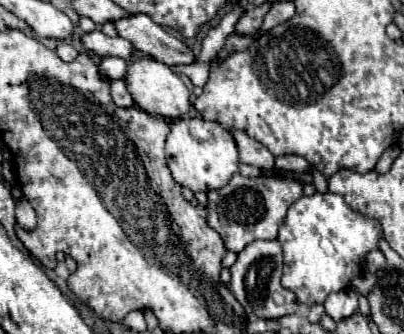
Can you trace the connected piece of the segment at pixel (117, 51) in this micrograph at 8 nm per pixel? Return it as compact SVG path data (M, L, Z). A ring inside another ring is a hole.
M99 29L85 33L83 43L89 51L101 55L101 57L121 57L121 59L131 59L135 55L135 45L123 37L107 37Z

